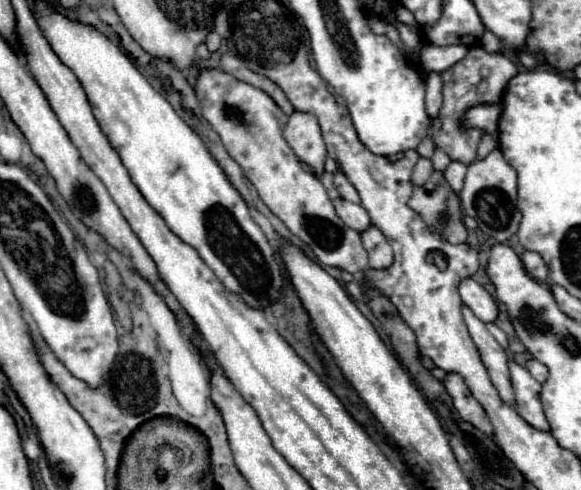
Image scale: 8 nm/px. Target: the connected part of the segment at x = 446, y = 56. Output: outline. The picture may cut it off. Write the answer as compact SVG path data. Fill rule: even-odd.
M426 44L422 48L422 52L420 52L422 70L424 70L424 74L428 74L432 70L444 72L454 62L462 60L466 56L466 52L468 52L466 46L434 46L434 44Z

